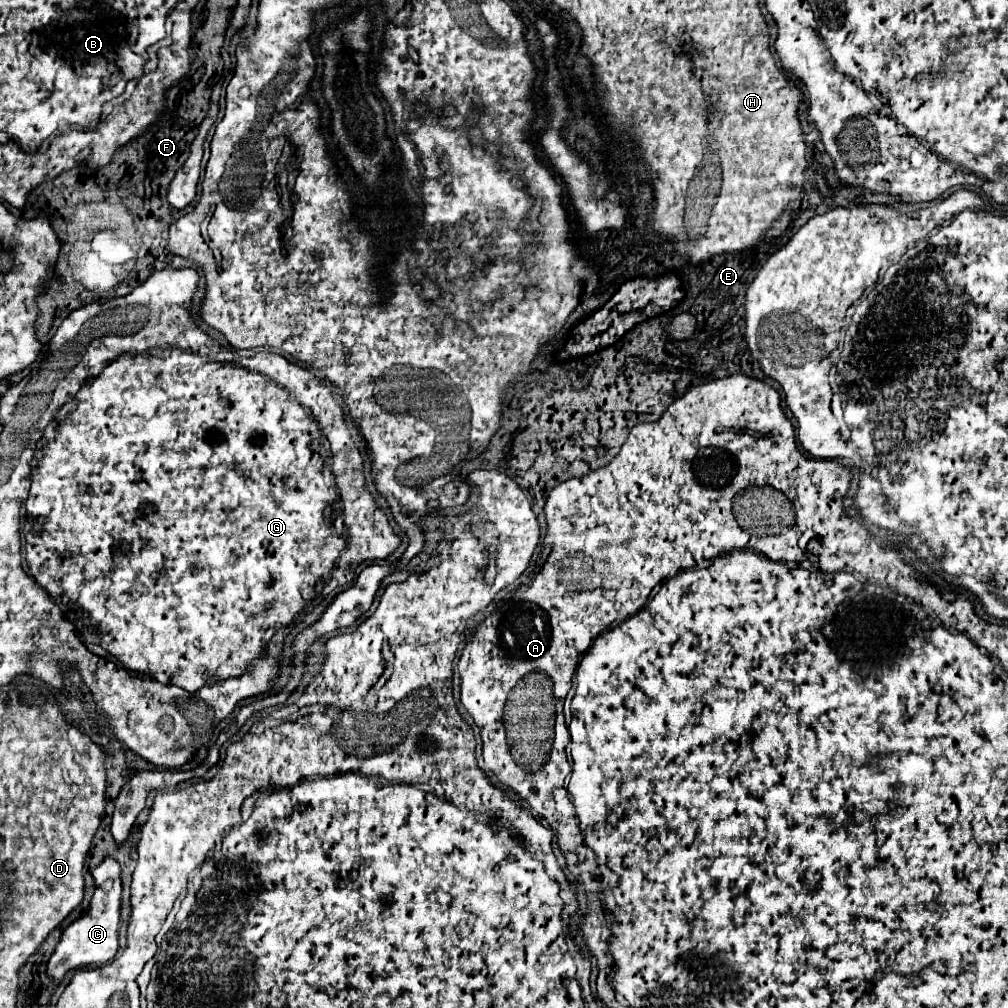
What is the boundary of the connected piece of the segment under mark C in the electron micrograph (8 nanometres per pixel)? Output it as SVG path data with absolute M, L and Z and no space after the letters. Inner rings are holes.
M106 857L104 863L100 863L94 869L94 879L96 879L96 891L92 895L88 911L66 927L66 931L62 933L62 939L60 939L56 951L54 951L54 955L48 961L46 973L56 983L60 983L70 969L86 967L86 965L92 965L92 963L106 963L118 951L120 893L122 893L122 881L120 881L120 865L118 865L118 861L112 859L112 857ZM106 881L112 881L112 885L108 889L104 887Z

